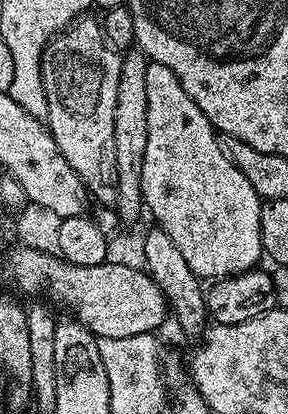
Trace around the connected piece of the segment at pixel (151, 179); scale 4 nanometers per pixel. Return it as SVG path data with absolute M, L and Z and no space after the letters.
M154 61L147 67L147 155L143 158L141 190L148 216L150 213L157 220L154 221L156 228L171 235L196 277L234 277L237 273L246 273L258 264L257 260L262 260L261 196L251 187L251 179L231 163L213 124L195 107L195 99L183 91L183 83L175 79L175 71Z

